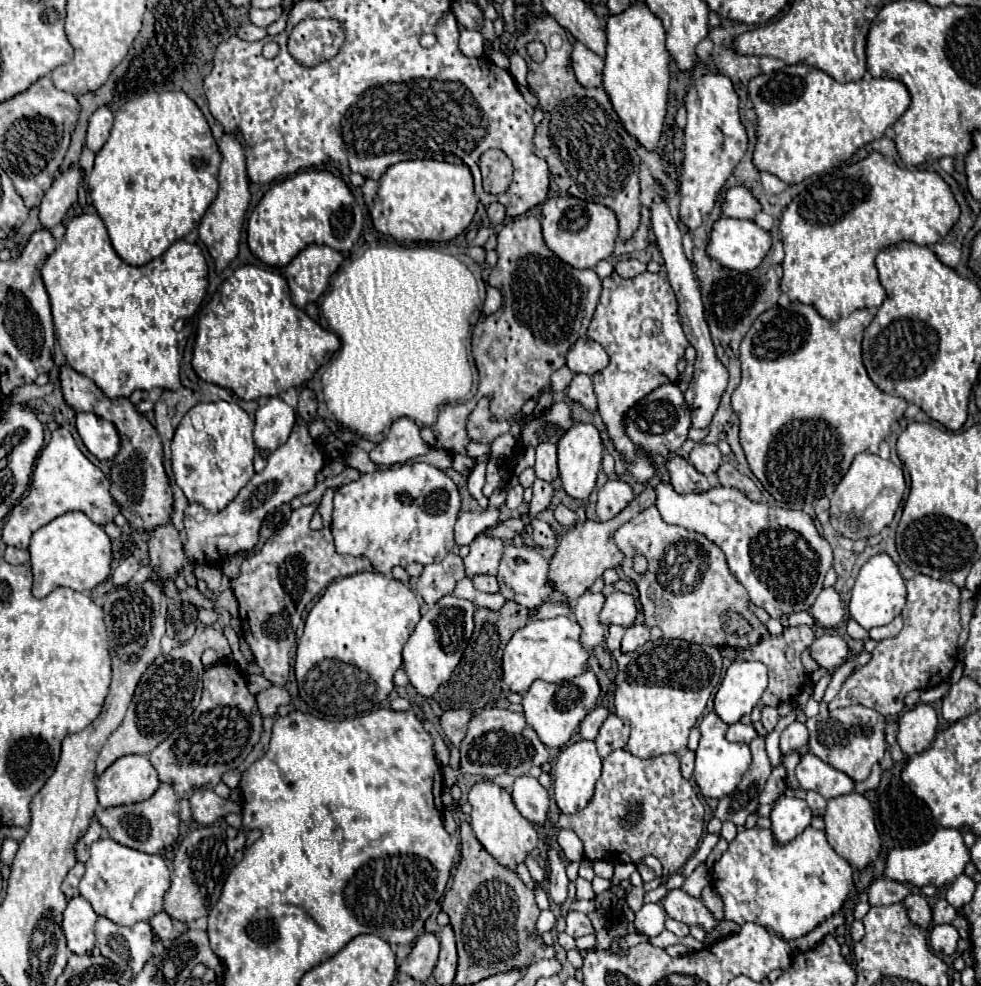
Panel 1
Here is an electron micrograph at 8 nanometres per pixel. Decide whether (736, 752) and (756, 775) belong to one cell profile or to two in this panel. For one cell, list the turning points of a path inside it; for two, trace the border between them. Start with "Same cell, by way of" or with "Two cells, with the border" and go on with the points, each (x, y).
Two cells, with the border (718, 800), (734, 792), (735, 788), (739, 787), (742, 777), (750, 768), (753, 757), (749, 744)

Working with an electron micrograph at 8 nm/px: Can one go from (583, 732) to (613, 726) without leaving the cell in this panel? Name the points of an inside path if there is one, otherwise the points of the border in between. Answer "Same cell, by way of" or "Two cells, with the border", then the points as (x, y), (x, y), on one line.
Two cells, with the border (594, 742), (596, 740), (596, 737), (598, 736), (600, 727), (604, 724), (606, 717), (608, 717), (608, 715), (612, 711)

